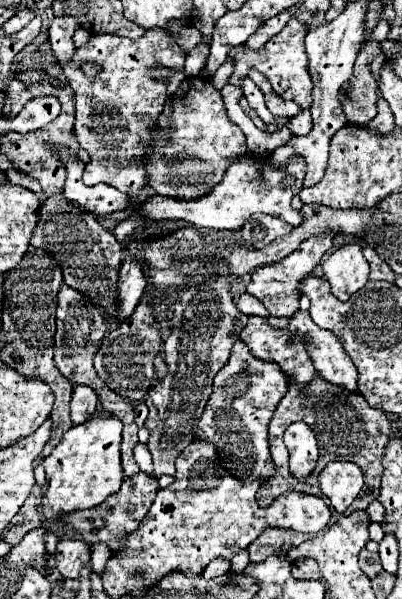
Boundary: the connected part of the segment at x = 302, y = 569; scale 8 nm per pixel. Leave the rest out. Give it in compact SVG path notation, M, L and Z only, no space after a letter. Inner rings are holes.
M304 558L294 562L291 566L291 572L295 579L321 580L323 578L317 562L312 558Z

